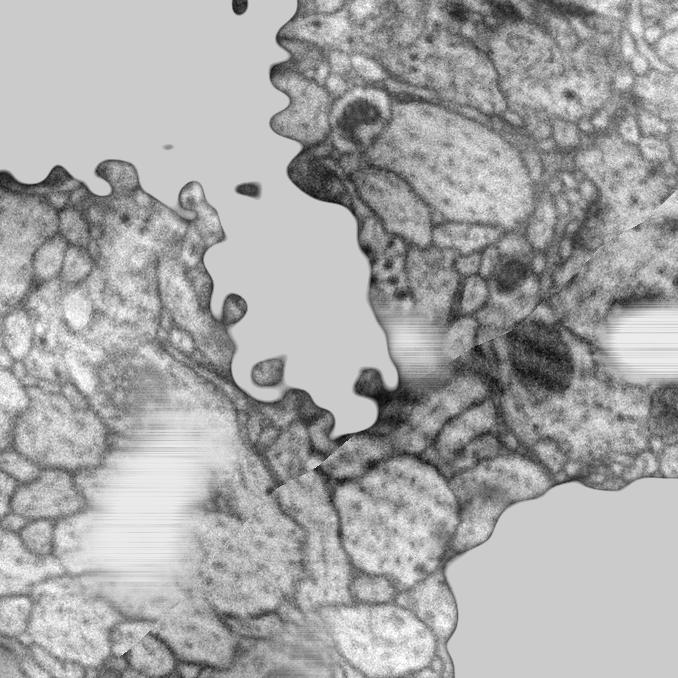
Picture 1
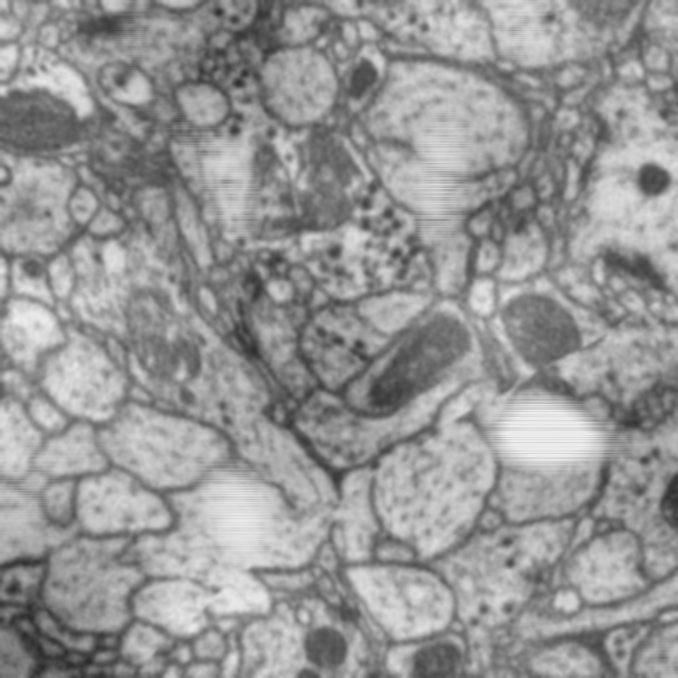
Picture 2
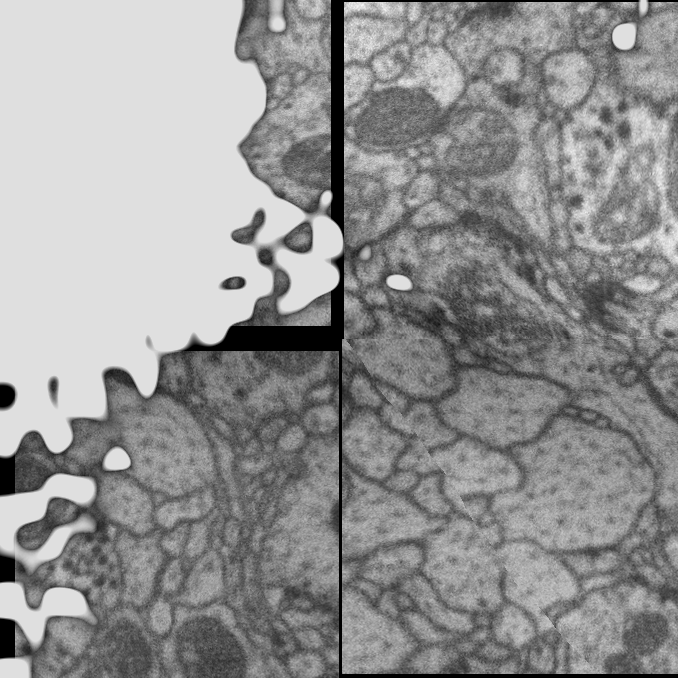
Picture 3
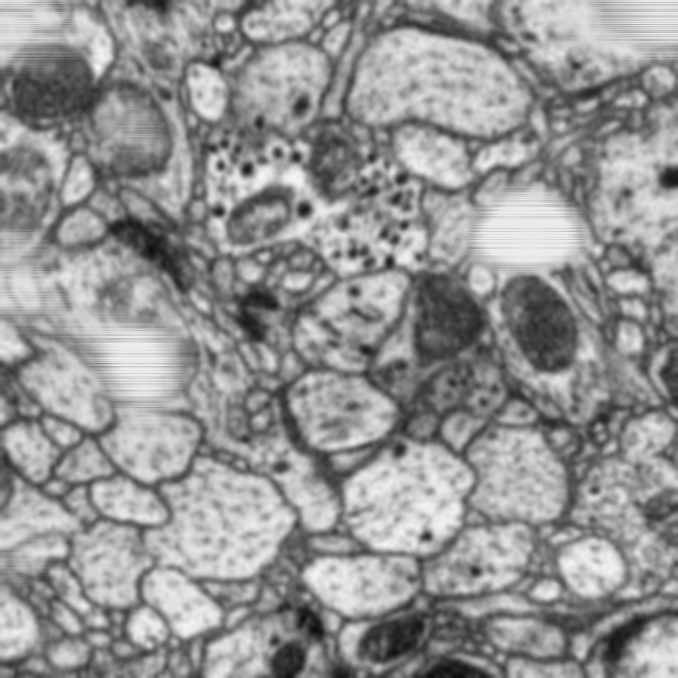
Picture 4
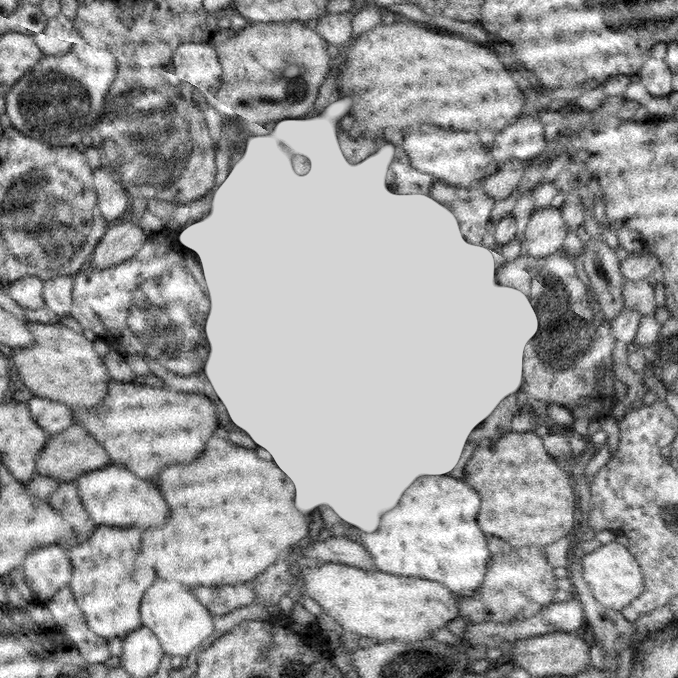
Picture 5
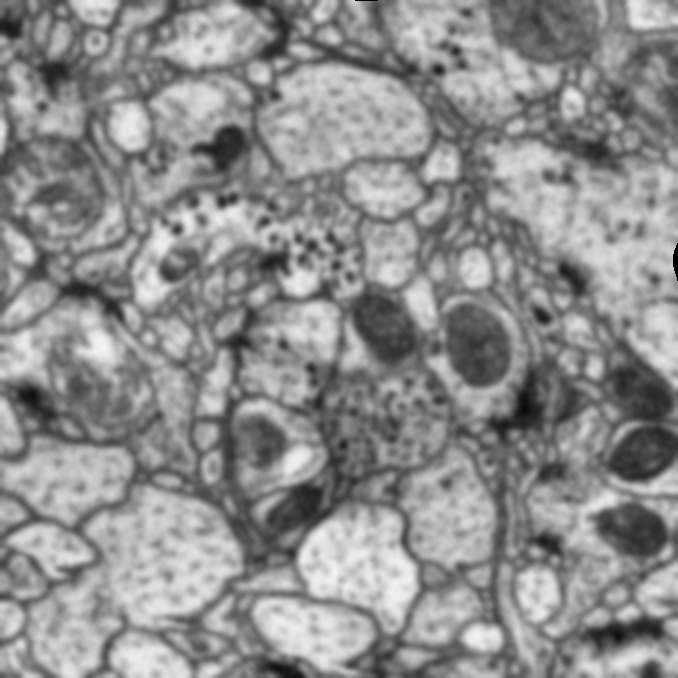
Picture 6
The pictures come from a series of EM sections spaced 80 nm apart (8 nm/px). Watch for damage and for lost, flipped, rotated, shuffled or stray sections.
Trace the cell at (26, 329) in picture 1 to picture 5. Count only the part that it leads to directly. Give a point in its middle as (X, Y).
(59, 291)

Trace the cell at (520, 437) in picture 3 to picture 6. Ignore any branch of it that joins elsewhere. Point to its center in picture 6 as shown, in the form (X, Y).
(62, 480)

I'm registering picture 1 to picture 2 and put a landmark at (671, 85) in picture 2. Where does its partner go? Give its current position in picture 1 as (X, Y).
(664, 157)

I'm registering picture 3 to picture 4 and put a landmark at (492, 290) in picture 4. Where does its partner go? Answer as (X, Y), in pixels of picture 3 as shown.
(167, 631)

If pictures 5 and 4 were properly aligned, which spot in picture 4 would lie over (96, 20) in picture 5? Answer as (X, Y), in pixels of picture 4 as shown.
(116, 19)

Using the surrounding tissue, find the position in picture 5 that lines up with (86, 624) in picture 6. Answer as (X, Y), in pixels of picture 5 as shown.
(120, 578)

